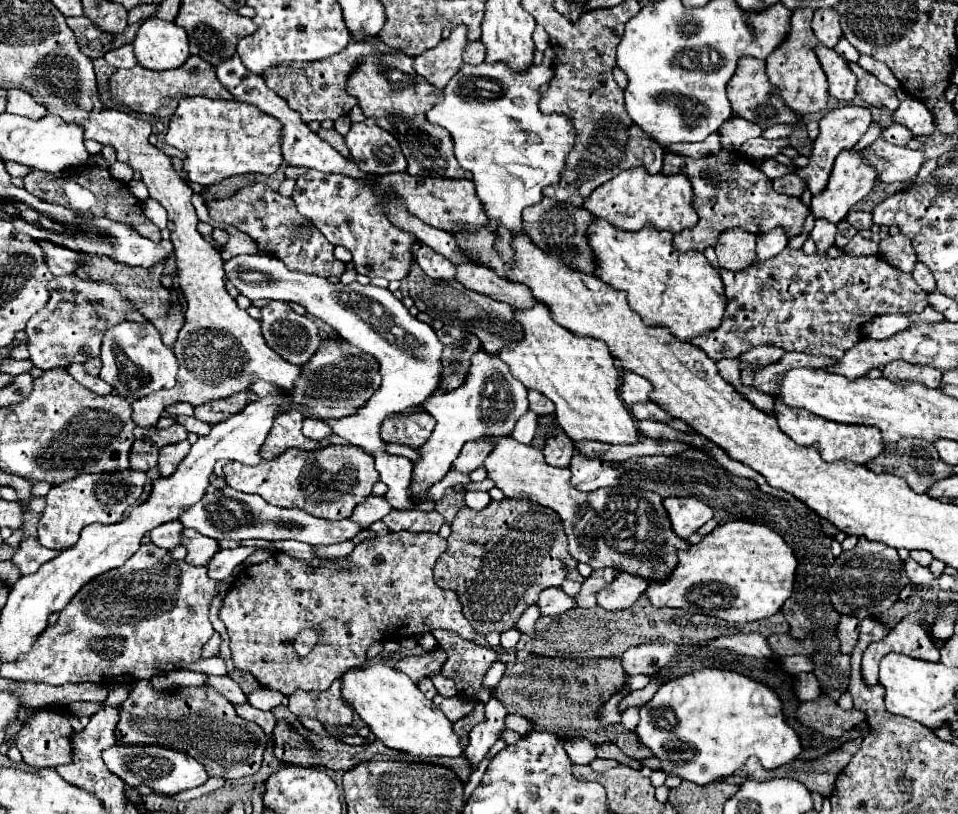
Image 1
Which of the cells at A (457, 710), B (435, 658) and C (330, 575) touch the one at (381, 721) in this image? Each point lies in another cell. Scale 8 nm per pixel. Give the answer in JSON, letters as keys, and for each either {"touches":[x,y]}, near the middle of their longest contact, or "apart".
{"A":{"touches":[442,711]},"B":{"touches":[405,674]},"C":{"touches":[348,670]}}

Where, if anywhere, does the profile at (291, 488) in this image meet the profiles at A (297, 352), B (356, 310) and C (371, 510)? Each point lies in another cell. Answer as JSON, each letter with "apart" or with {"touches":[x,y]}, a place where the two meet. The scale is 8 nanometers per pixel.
{"A":"apart","B":{"touches":[375,467]},"C":{"touches":[359,503]}}

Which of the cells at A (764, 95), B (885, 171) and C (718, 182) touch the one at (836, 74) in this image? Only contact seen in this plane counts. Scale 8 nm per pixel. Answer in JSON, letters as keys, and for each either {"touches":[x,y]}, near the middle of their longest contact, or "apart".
{"A":"apart","B":"apart","C":"apart"}

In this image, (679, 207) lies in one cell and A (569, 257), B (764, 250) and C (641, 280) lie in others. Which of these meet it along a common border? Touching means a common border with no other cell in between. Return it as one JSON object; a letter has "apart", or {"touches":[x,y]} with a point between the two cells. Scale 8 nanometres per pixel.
{"A":{"touches":[588,211]},"B":"apart","C":{"touches":[632,230]}}

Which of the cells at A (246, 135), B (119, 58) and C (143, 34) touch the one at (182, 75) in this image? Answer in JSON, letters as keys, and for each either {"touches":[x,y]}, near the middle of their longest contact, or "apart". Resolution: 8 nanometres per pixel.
{"A":{"touches":[198,95]},"B":{"touches":[126,68]},"C":{"touches":[165,69]}}

